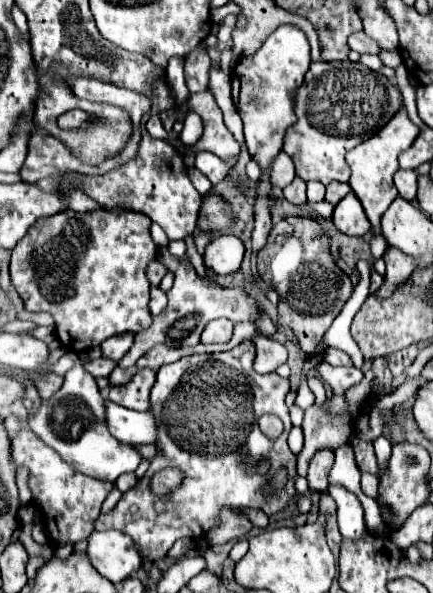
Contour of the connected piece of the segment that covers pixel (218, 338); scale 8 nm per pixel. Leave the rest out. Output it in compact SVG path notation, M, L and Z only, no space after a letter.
M229 319L211 321L201 335L201 343L227 343L233 333L233 323Z

